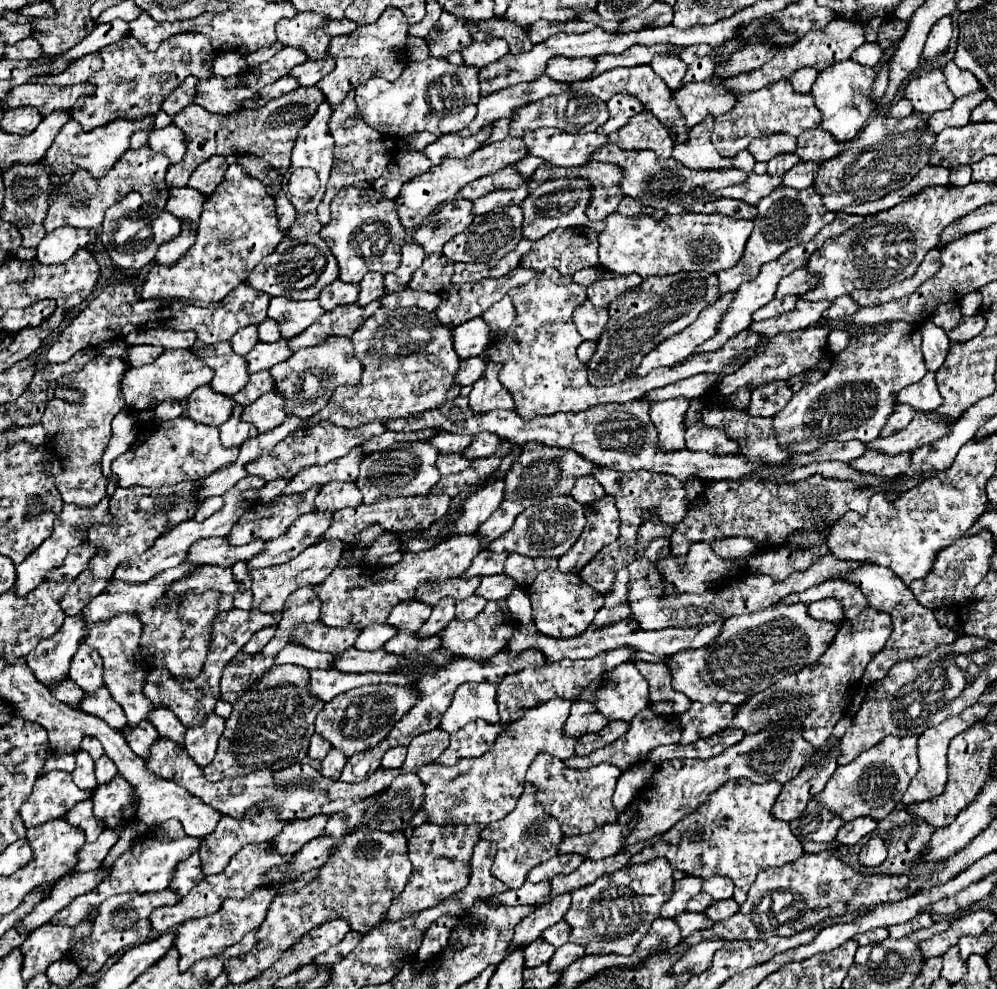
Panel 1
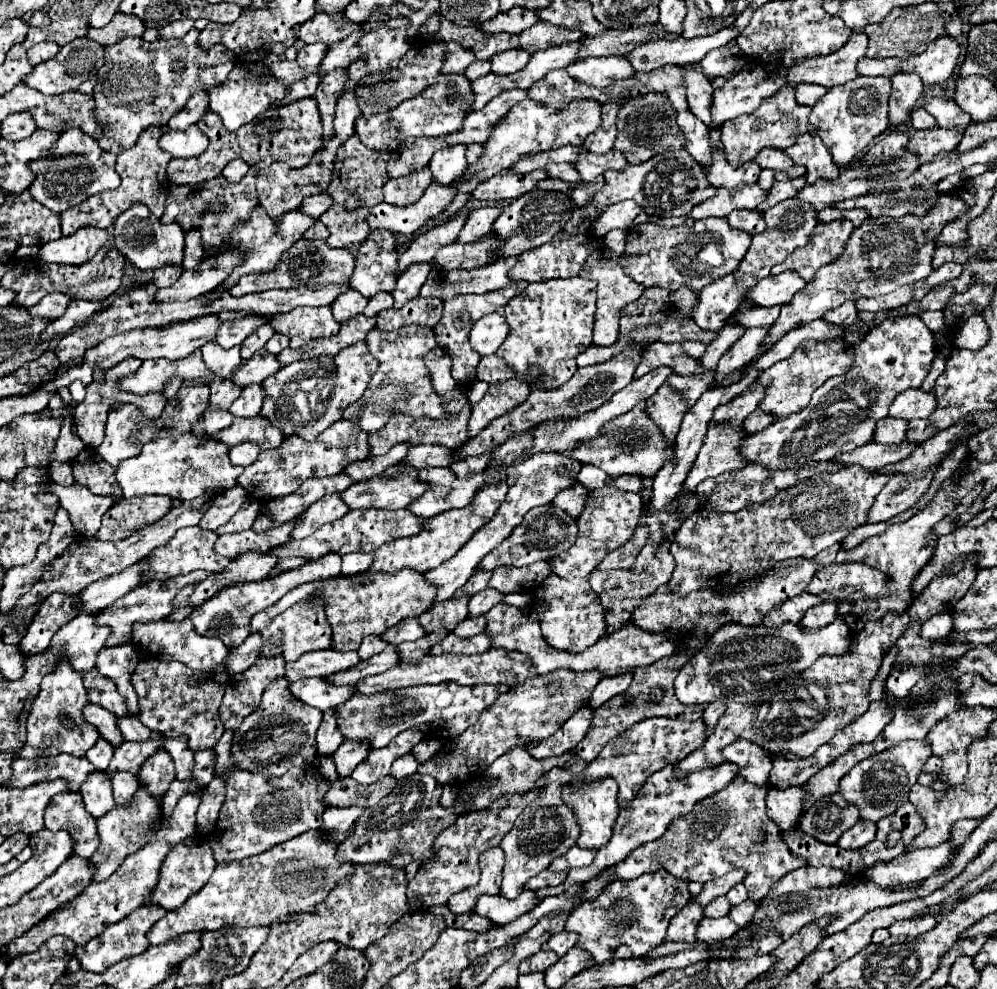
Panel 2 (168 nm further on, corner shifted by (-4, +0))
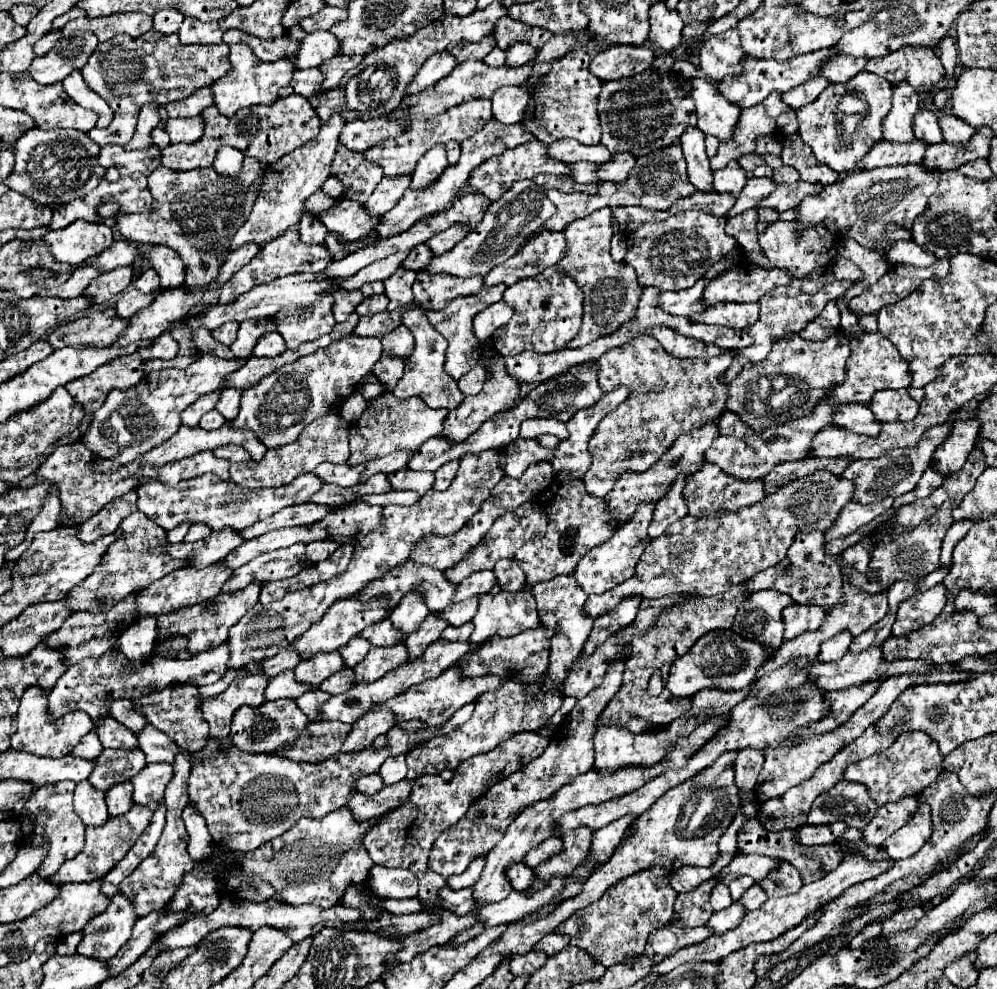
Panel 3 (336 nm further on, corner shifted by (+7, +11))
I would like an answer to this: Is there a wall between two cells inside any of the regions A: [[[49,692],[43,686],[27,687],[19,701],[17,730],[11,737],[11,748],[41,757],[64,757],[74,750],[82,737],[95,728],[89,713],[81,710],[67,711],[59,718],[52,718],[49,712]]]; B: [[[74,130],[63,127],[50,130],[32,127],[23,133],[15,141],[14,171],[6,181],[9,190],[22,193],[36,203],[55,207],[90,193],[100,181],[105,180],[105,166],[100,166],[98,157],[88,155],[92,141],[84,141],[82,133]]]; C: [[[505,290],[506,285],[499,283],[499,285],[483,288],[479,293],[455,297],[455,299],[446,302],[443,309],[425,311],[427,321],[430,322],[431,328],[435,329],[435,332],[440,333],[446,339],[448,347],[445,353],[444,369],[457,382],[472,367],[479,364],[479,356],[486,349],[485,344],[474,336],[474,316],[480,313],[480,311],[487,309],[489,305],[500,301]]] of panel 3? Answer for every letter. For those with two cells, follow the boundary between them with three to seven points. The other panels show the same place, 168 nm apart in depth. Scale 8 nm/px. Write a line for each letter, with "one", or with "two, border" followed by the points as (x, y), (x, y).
A: one
B: one
C: one

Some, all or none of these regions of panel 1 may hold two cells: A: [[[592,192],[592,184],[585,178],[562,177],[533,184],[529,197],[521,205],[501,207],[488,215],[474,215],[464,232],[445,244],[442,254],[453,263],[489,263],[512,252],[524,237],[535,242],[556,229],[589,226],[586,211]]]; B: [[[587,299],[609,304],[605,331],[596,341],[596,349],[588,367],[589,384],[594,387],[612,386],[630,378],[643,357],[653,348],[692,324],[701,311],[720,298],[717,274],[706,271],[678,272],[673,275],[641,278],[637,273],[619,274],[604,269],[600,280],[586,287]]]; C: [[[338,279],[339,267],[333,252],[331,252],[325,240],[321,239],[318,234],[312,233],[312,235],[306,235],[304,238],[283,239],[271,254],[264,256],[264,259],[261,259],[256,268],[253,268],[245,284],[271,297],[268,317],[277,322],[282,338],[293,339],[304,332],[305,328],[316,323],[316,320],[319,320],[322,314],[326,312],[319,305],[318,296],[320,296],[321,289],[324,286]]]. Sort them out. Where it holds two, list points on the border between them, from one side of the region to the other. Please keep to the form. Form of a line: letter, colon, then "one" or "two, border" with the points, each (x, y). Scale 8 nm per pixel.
A: two, border (520, 205), (519, 207), (523, 215), (521, 225), (521, 235), (523, 237)
B: two, border (644, 278), (636, 286), (623, 291), (609, 304)
C: two, border (271, 297), (281, 296), (295, 300), (317, 299)

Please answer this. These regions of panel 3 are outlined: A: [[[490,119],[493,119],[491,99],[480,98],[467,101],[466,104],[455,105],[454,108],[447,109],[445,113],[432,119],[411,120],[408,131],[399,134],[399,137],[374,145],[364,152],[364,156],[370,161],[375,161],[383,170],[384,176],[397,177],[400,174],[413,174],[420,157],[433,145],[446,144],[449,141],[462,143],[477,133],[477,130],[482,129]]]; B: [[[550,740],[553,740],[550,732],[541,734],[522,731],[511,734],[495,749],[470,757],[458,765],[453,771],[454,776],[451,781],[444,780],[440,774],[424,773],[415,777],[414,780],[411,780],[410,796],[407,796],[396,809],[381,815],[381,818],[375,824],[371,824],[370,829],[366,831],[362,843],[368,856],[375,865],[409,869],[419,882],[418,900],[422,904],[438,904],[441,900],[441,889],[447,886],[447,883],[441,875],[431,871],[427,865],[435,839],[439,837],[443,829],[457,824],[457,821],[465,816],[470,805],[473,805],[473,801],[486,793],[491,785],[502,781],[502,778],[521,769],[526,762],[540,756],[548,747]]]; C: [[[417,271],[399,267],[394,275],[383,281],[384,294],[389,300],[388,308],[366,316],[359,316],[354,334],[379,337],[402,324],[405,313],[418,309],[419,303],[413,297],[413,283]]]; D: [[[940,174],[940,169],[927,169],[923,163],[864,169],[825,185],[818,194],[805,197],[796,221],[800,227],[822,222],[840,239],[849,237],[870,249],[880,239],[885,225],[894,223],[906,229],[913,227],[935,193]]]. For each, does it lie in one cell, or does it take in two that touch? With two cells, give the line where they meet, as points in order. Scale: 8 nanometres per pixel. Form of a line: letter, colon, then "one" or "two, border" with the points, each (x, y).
A: one
B: one
C: two, border (415, 300), (398, 308), (387, 310)
D: one

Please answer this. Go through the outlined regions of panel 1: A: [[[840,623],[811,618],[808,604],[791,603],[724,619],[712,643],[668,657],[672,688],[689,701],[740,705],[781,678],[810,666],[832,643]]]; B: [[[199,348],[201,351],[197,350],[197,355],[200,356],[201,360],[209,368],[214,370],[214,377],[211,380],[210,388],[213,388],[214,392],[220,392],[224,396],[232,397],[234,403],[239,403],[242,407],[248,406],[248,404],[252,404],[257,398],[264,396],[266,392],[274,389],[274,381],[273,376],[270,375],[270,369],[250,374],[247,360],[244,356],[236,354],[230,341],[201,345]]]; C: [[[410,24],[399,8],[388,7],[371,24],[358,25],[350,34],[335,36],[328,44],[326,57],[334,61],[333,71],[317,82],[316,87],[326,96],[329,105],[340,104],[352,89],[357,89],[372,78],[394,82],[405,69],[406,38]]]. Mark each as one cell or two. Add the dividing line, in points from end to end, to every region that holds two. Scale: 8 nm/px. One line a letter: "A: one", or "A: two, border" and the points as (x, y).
A: one
B: two, border (250, 374), (244, 386), (231, 396)
C: one

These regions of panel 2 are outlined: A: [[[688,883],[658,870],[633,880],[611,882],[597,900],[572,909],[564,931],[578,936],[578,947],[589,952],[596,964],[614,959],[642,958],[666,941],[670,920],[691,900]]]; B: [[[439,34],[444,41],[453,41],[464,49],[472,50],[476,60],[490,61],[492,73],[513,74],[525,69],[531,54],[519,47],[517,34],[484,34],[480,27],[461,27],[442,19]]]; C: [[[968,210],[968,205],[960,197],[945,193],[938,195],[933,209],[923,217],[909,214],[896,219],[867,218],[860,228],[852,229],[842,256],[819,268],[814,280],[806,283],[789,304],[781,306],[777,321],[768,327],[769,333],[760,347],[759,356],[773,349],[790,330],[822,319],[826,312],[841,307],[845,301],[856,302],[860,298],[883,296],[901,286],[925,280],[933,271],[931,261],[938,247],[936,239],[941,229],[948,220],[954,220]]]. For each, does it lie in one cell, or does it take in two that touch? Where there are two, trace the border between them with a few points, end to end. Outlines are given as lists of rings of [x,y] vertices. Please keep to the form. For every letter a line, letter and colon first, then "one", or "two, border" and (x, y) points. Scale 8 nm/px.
A: one
B: two, border (517, 48), (514, 47), (500, 51), (490, 61)
C: one

